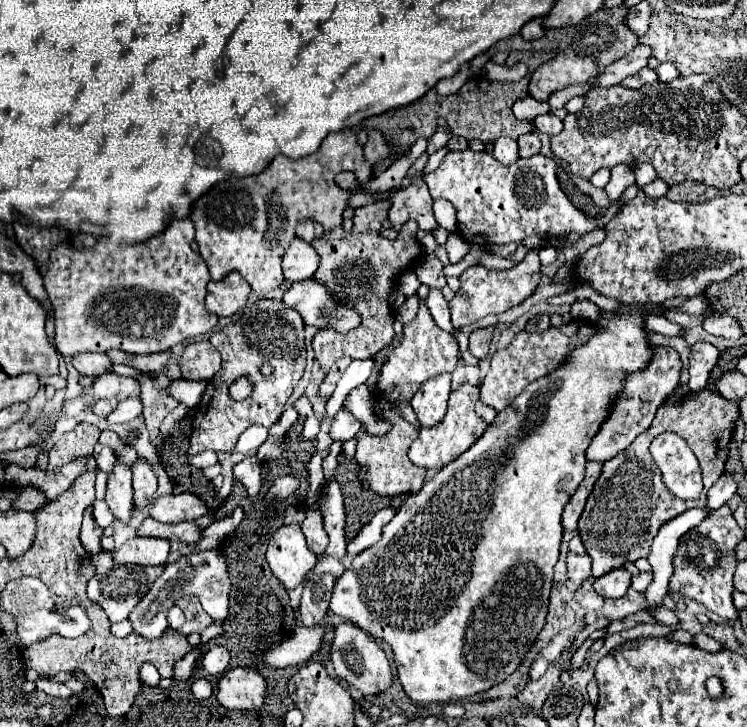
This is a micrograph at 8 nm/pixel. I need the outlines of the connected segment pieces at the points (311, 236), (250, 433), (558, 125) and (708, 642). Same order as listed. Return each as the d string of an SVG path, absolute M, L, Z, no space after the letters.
M304 221L304 223L300 223L300 227L296 227L296 235L300 239L304 239L306 243L312 243L314 239L320 239L324 235L324 229L318 223Z
M252 425L248 427L248 431L244 431L242 437L238 439L238 443L236 443L236 451L240 451L240 453L246 455L246 453L258 449L258 447L262 445L262 441L267 439L267 437L267 428L259 425Z
M550 113L546 115L538 115L534 121L534 127L538 129L538 133L546 133L546 135L556 135L562 131L562 121Z
M704 633L697 634L693 637L693 644L706 651L720 651L722 645L713 638L707 636Z

